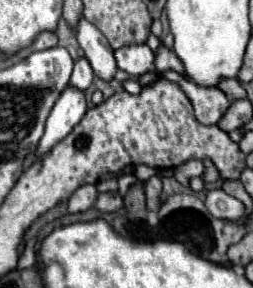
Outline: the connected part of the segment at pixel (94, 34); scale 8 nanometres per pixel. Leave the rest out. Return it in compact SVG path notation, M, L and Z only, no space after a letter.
M82 19L74 31L76 31L76 39L80 47L84 49L86 59L90 61L94 73L106 83L112 81L118 67L114 63L114 49L108 45L106 37L86 19Z

